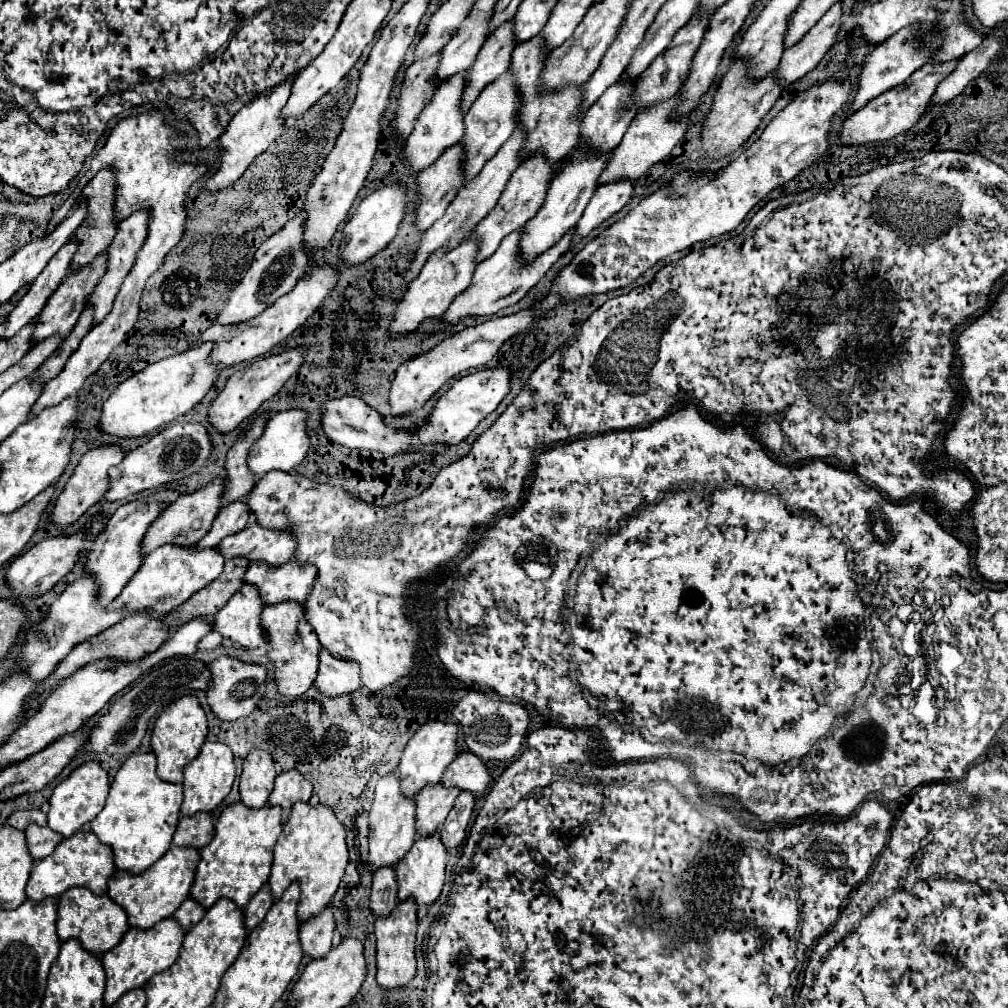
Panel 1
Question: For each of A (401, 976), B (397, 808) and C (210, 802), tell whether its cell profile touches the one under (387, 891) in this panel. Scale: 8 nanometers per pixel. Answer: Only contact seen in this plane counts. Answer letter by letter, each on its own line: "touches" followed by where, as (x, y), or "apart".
A: touches (389, 912)
B: touches (383, 866)
C: apart

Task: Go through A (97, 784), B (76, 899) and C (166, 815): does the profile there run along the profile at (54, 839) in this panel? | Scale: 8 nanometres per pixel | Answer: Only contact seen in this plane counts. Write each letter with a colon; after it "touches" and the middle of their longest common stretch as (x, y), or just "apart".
A: touches (55, 831)
B: apart
C: apart

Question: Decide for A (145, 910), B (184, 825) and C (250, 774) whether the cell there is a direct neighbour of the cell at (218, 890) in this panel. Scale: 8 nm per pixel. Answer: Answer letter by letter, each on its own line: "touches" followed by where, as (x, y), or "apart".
A: touches (195, 872)
B: touches (213, 833)
C: touches (252, 806)

